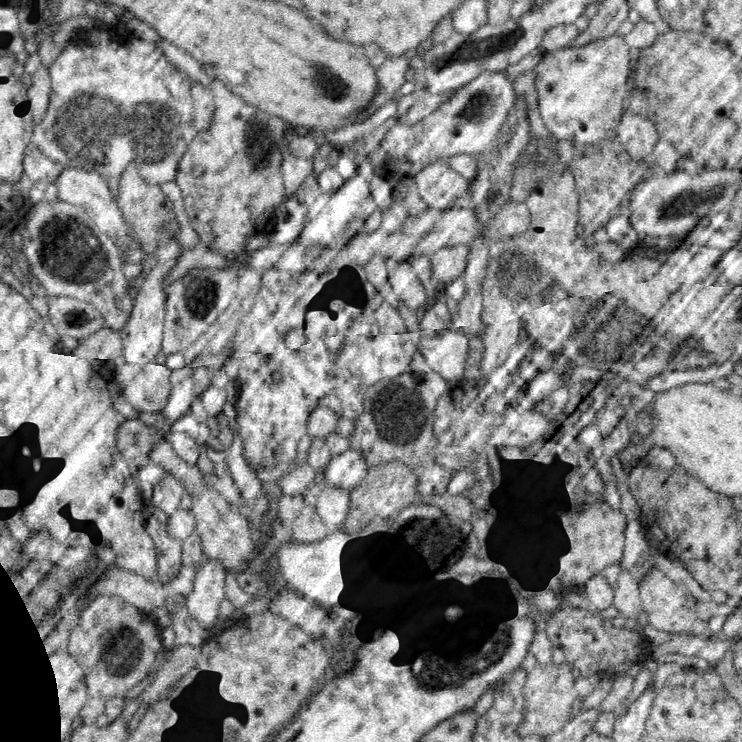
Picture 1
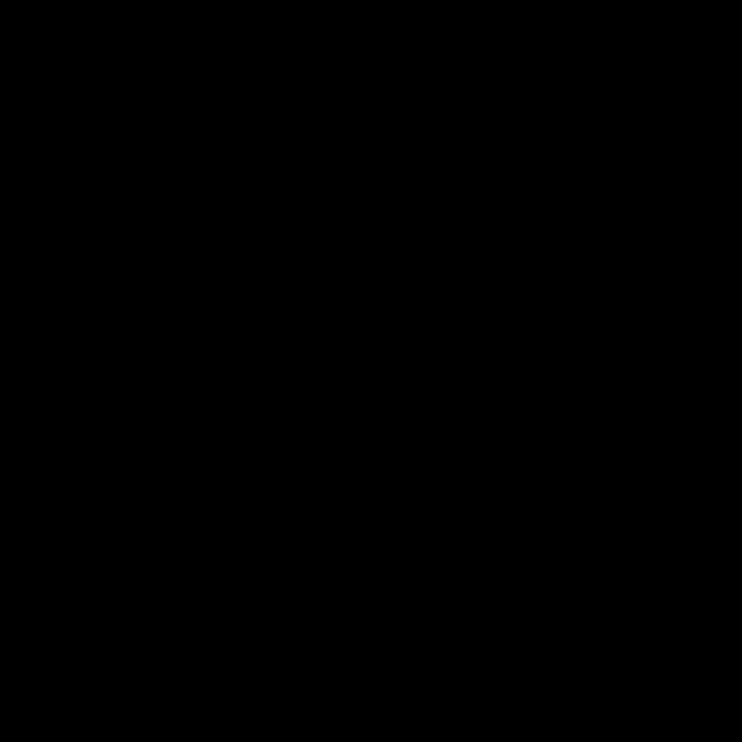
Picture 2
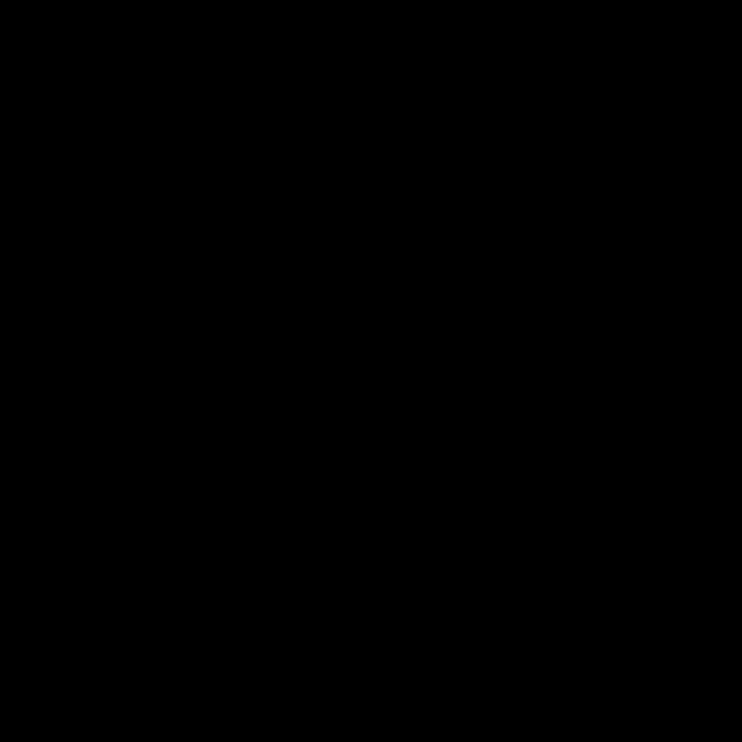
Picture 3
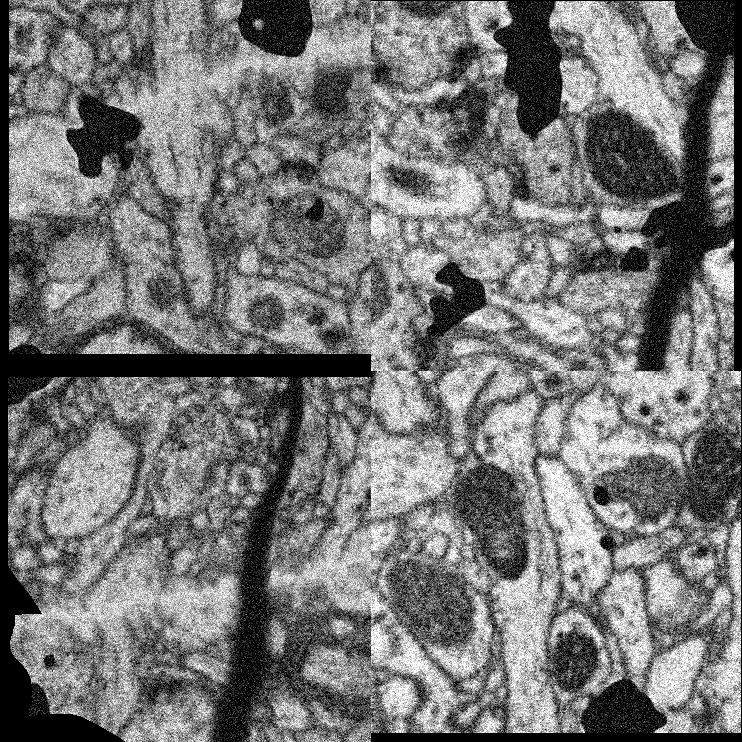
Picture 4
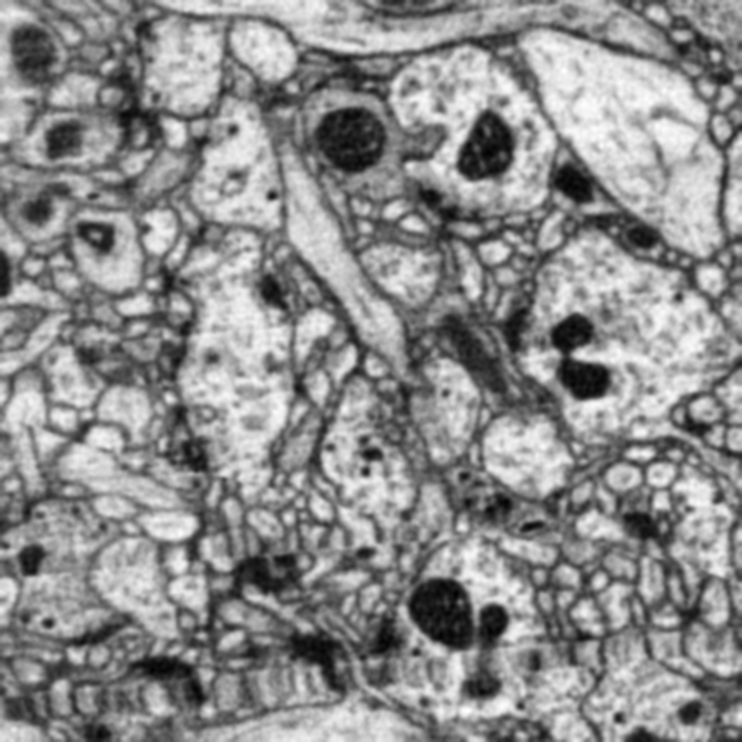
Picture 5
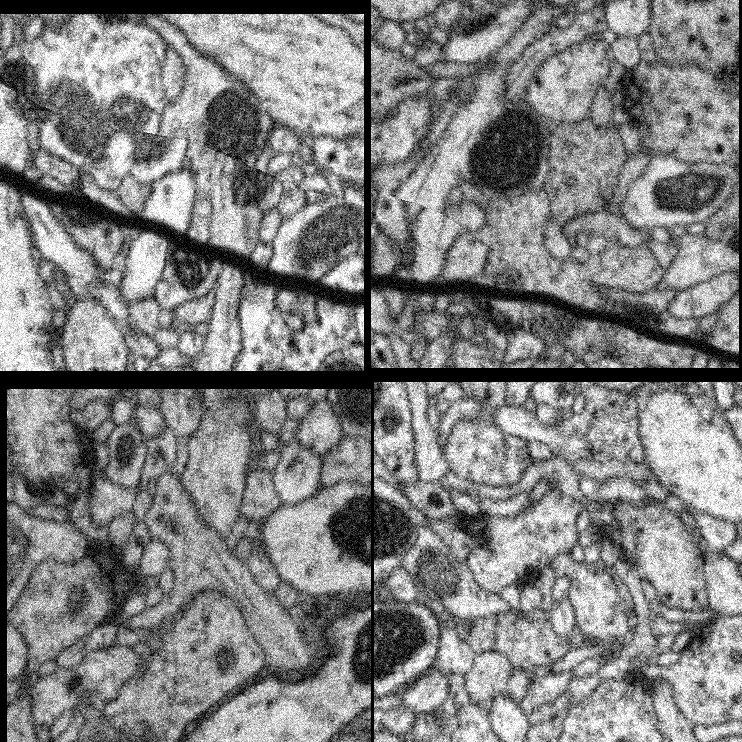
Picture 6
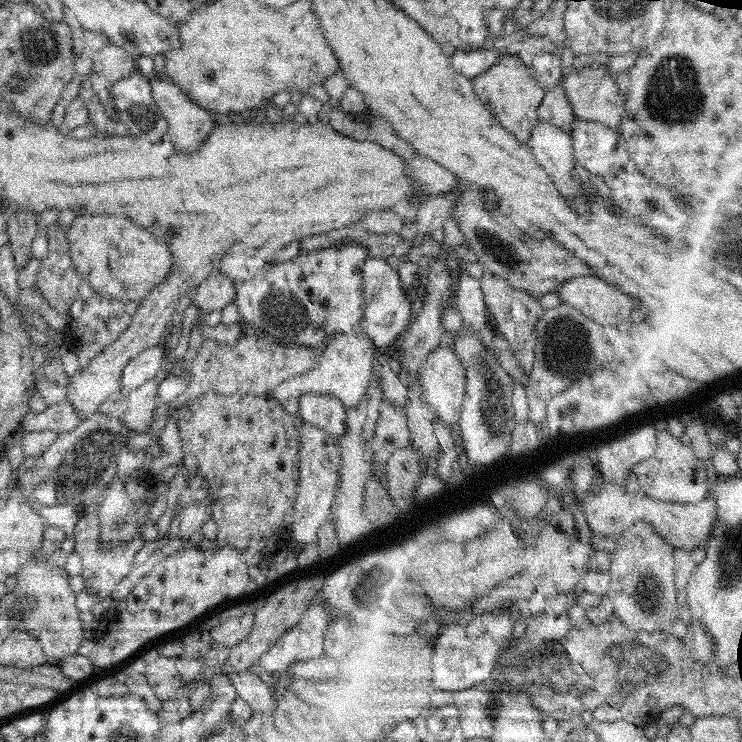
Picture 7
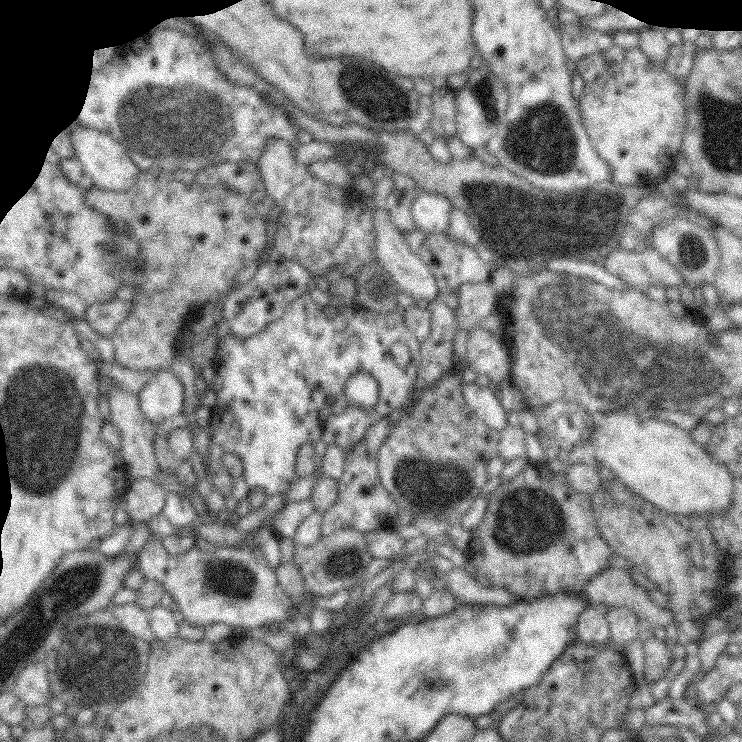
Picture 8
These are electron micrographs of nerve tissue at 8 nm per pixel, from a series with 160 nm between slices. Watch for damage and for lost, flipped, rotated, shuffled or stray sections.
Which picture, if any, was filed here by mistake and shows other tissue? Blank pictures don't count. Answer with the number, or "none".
5

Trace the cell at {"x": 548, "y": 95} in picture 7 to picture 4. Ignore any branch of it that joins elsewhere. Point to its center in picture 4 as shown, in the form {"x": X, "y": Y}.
{"x": 548, "y": 428}

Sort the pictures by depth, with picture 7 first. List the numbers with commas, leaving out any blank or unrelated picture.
7, 4, 6, 1, 8

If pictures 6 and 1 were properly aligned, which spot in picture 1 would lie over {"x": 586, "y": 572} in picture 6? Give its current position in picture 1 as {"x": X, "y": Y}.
{"x": 648, "y": 572}

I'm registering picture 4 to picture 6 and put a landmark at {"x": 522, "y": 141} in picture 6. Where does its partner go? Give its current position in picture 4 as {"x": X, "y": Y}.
{"x": 611, "y": 145}

